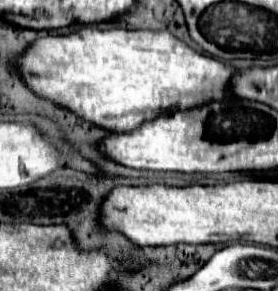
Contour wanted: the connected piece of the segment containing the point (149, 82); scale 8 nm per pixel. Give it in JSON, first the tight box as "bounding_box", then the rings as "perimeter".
{"bounding_box":[17,27,235,133],"perimeter":[[[83,27],[69,35],[37,39],[25,51],[25,55],[17,59],[17,67],[21,69],[29,89],[33,89],[37,95],[43,95],[45,99],[67,107],[79,117],[115,133],[133,131],[145,121],[171,115],[175,109],[193,109],[223,97],[231,99],[231,77],[235,73],[231,65],[223,63],[221,59],[197,53],[169,31],[99,31],[91,27]]]}

